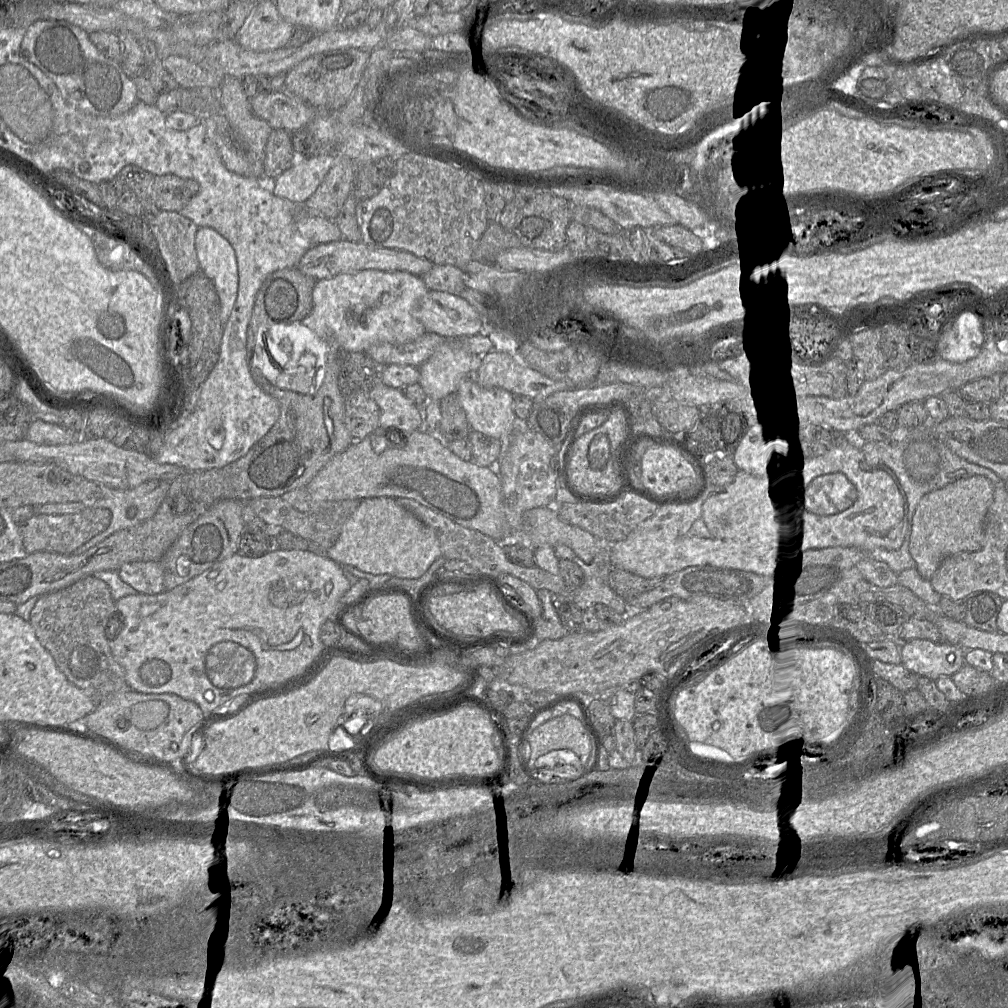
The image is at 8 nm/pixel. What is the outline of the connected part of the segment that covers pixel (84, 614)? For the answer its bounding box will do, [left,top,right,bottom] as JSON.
[30,576,128,702]

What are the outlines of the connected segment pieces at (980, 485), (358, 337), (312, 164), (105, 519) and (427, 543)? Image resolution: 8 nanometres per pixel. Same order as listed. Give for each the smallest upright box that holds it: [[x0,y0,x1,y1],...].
[[909,475,995,580],[303,269,428,352],[266,153,336,204],[17,507,111,555],[327,497,441,578]]

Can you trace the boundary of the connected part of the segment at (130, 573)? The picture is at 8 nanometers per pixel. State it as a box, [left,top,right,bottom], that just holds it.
[120,561,164,595]

